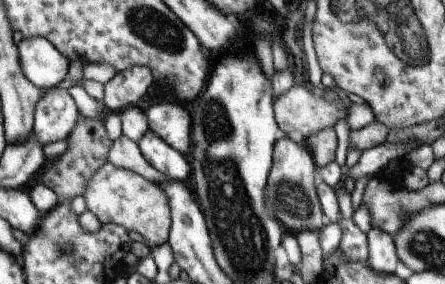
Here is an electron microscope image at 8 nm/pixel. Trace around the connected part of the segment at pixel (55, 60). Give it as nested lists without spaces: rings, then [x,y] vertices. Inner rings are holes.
[[[44,37],[22,39],[17,44],[16,53],[20,73],[38,89],[55,87],[67,77],[68,59],[58,53]]]

